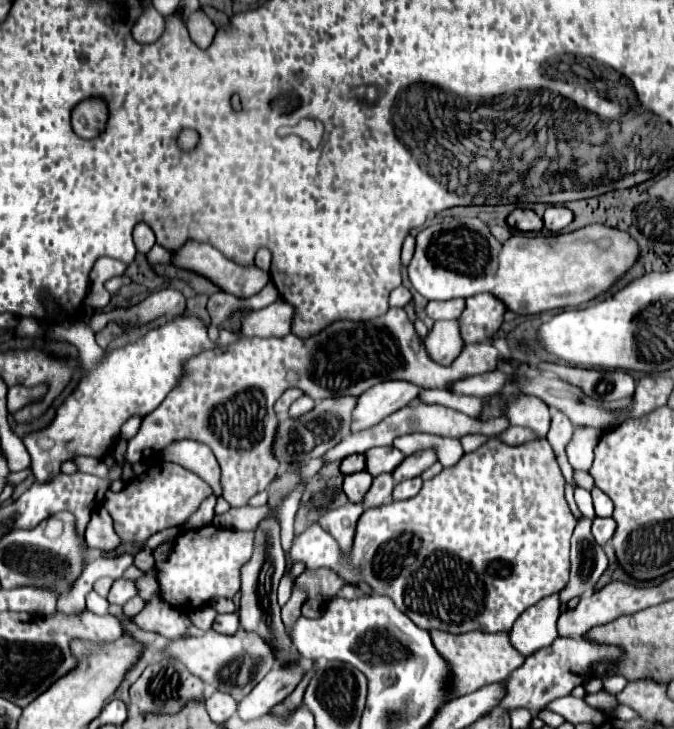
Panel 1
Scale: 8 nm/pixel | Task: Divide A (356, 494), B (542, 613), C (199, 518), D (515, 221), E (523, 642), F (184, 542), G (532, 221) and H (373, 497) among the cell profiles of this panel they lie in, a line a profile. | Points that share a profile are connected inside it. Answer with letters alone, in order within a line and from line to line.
A
B E
C
D G
F
H

